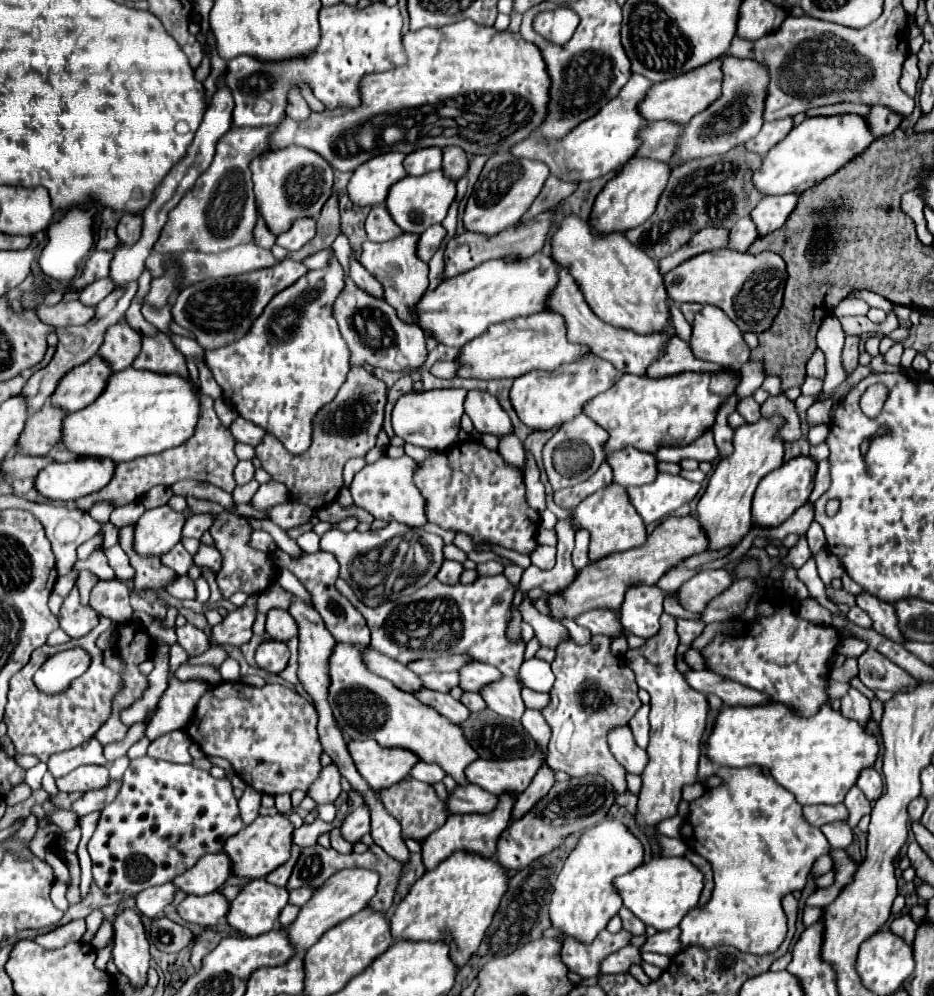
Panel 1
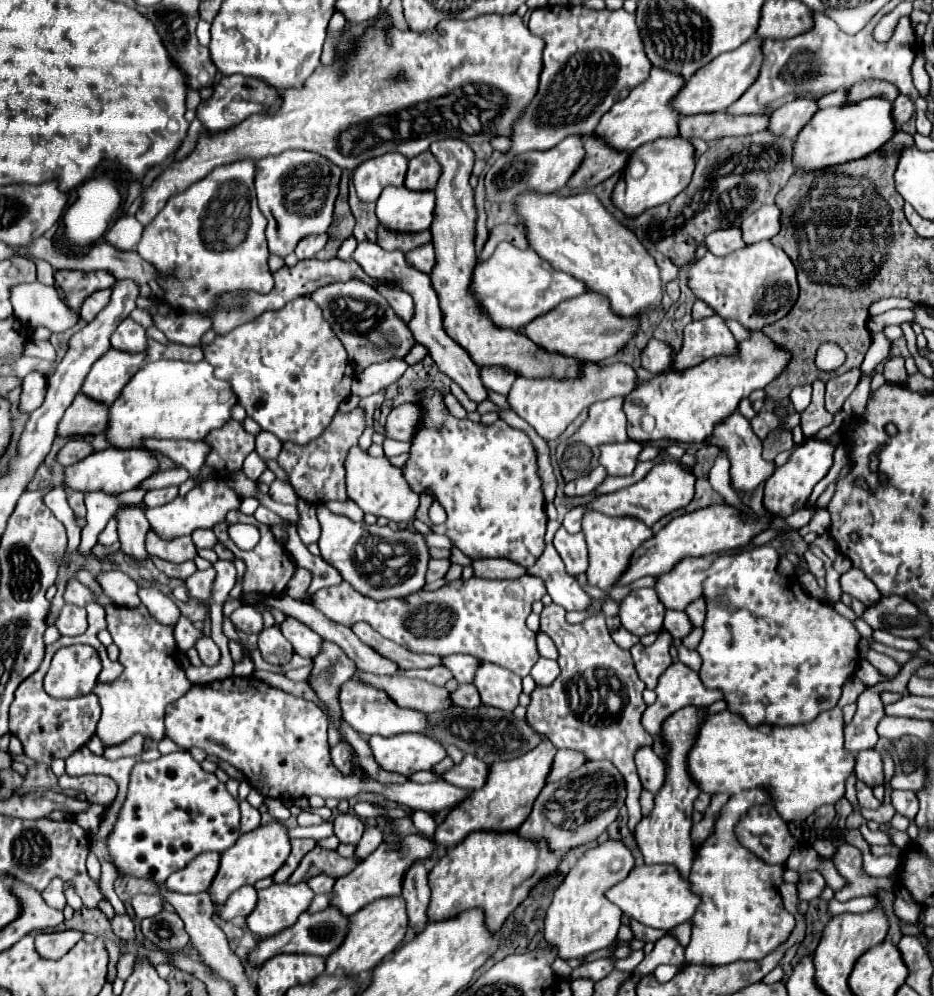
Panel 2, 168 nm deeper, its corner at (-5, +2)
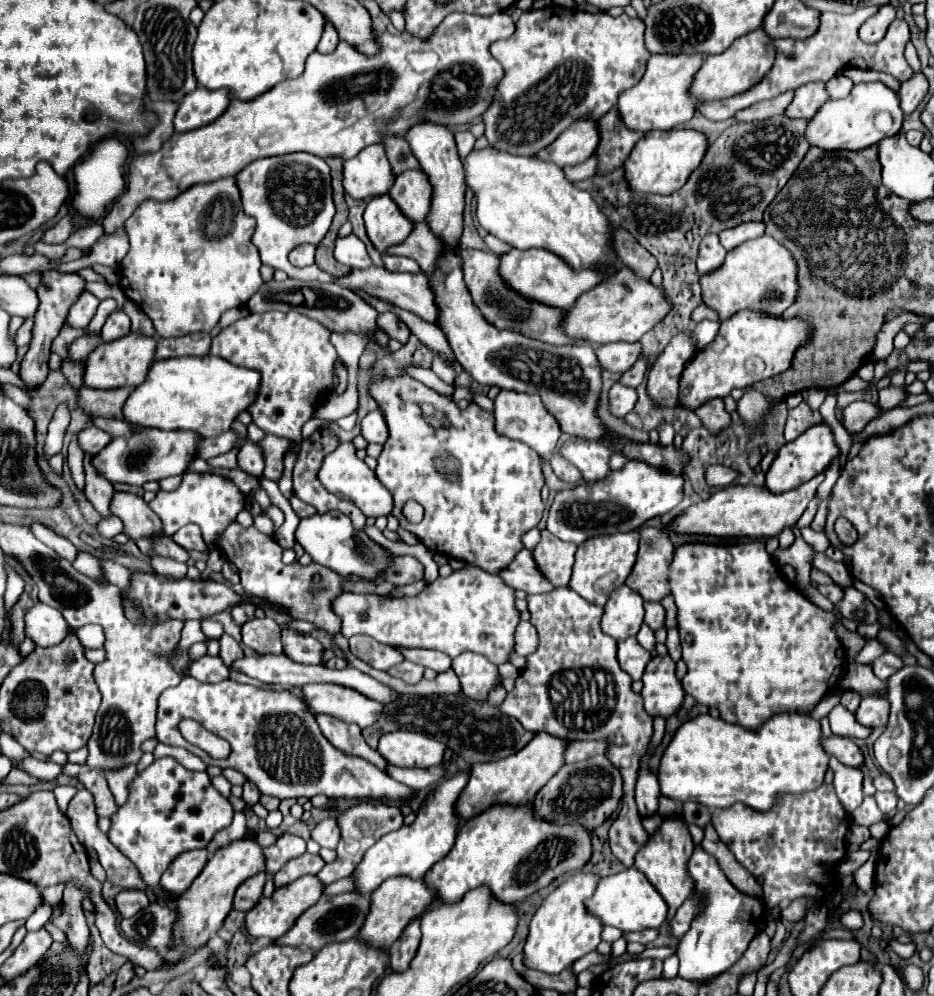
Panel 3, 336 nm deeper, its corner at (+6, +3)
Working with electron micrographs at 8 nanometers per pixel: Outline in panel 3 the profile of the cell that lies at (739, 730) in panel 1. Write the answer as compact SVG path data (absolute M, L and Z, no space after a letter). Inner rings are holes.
M782 712L768 718L756 730L744 730L740 724L728 724L724 720L712 718L710 714L700 714L676 730L672 742L664 750L656 776L662 796L672 800L692 800L706 808L728 808L734 802L744 802L754 810L768 810L778 792L808 792L816 790L824 782L824 774L828 770L828 754L824 752L820 738L820 722L808 714Z

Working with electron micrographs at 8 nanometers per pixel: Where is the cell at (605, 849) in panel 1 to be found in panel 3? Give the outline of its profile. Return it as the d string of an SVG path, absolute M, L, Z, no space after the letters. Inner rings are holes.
M578 872L562 886L558 886L536 910L530 922L530 934L524 944L524 966L544 972L544 974L560 974L570 968L578 958L596 950L600 944L602 926L598 920L592 920L588 912L584 912L584 900L594 894L598 876Z

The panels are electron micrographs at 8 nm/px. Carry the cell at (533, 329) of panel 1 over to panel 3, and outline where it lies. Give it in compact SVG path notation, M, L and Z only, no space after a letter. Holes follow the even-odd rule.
M620 266L614 276L608 276L596 288L580 296L574 308L566 312L562 324L564 330L568 330L568 336L590 342L594 346L610 342L638 342L648 330L662 322L670 310L672 304L668 304L662 288L654 286L650 278L636 276L630 268Z

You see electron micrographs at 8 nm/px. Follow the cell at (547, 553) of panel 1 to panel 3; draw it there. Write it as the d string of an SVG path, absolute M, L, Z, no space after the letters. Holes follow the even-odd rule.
M520 550L516 558L510 562L508 568L500 570L498 576L512 588L524 590L526 594L540 594L540 592L550 592L552 584L536 572L536 564L532 564L532 552L530 550Z

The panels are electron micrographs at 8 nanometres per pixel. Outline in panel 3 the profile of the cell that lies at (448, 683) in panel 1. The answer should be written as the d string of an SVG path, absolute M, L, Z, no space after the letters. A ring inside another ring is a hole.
M404 662L404 664L396 664L388 670L390 676L396 676L400 680L404 680L406 684L418 684L422 680L422 674L424 674L424 668L418 666L418 664L412 664L412 662Z

